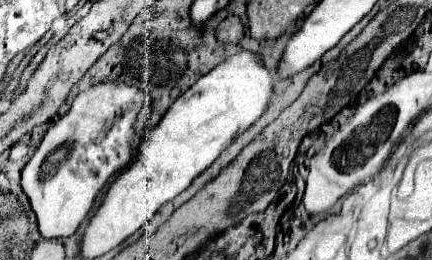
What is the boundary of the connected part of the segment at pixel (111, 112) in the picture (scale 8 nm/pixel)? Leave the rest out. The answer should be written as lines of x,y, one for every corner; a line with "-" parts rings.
101,83
79,93
67,111
59,117
45,133
35,155
21,171
21,189
29,197
31,209
37,217
37,229
45,239
69,237
77,231
89,209
93,207
95,195
109,181
111,175
125,169
131,161
131,139
135,135
133,125
139,113
147,109
147,97
135,85
127,83

